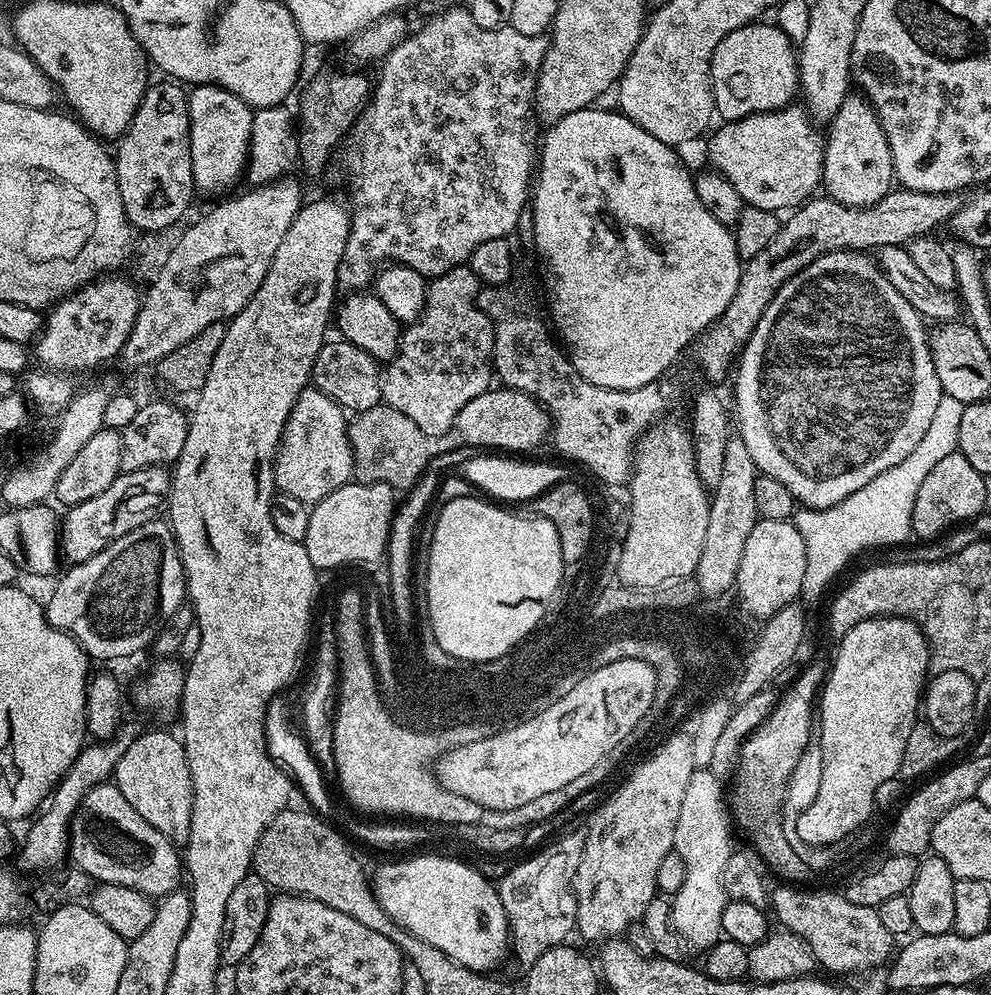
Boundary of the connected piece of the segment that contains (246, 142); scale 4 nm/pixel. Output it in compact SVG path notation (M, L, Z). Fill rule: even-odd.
M198 84L188 92L188 113L190 114L190 162L197 193L224 198L233 191L239 180L243 181L248 166L248 154L252 147L253 109L242 98L230 94L230 90L217 84Z

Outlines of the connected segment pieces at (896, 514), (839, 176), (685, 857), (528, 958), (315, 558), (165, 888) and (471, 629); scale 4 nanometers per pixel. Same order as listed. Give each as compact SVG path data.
M941 395L934 419L926 434L898 466L890 466L890 470L882 470L878 478L866 482L862 490L854 490L850 498L842 498L829 508L801 507L795 513L794 523L798 534L802 534L802 542L806 544L806 578L802 578L803 599L816 600L824 592L824 587L851 562L852 556L864 552L867 548L883 548L900 546L907 536L913 535L912 515L914 514L914 498L918 498L918 490L922 481L942 458L954 454L958 450L958 429L962 423L964 404L958 398Z
M850 94L838 106L838 114L827 125L824 142L822 188L831 199L850 208L868 208L893 191L894 173L890 142L882 130L876 109L860 94Z
M697 768L696 773L690 778L690 786L686 786L686 794L682 794L682 810L678 810L678 826L674 830L674 842L672 843L673 849L680 855L686 866L686 882L682 882L682 890L678 890L670 900L672 924L687 947L689 944L692 948L700 948L699 950L714 947L722 938L720 923L722 922L722 910L726 903L723 871L734 851L734 845L732 845L734 828L730 823L726 788L724 790L720 784L723 783L707 768Z
M568 832L549 848L533 854L529 860L513 863L510 871L498 882L500 901L506 910L508 930L514 945L514 960L531 966L546 950L559 948L576 926L576 896L572 893L574 874L582 862L585 833Z
M349 482L334 490L334 494L322 498L310 508L310 526L306 526L306 538L302 542L306 554L310 554L310 562L314 562L317 570L338 570L341 560L355 559L360 563L370 559L381 559L388 546L388 531L397 507L397 493L388 484Z
M115 782L99 784L82 798L78 810L72 816L72 831L70 833L70 860L79 871L86 873L93 881L101 884L117 884L130 890L138 890L144 896L163 898L170 892L177 891L179 880L182 880L182 856L177 845L171 844L126 798L122 790L118 790Z
M476 496L454 498L439 509L428 544L428 612L434 638L446 654L473 664L481 664L488 654L507 648L516 636L531 627L540 607L548 601L548 592L555 587L558 574L558 559L562 553L558 530L541 516L515 516L507 510Z

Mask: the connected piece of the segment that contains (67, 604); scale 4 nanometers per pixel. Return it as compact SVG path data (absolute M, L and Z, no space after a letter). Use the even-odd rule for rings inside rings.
M164 518L147 520L145 524L138 525L134 530L130 530L126 534L122 534L114 542L110 542L110 546L106 546L98 554L94 554L94 558L86 558L86 562L71 565L67 570L69 572L57 582L56 589L53 590L48 604L46 600L46 615L53 628L64 629L69 636L73 636L84 647L89 657L95 659L97 656L100 660L120 660L123 656L132 656L135 652L142 651L144 647L147 649L158 635L160 628L170 618L170 614L173 614L174 610L177 610L180 604L185 603L186 600L184 567L180 564L180 555L176 549L176 539L172 537L172 525Z

